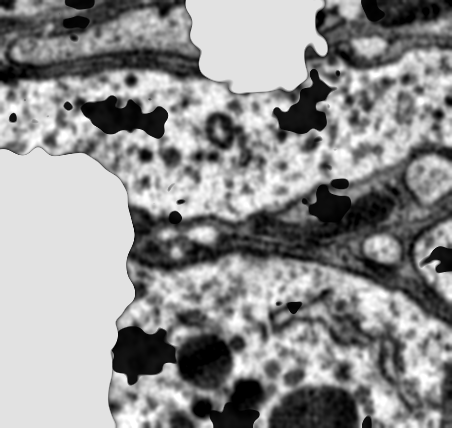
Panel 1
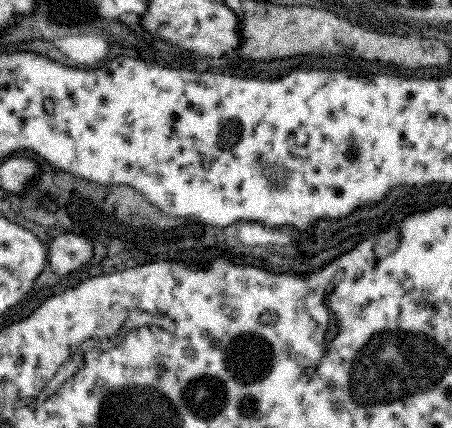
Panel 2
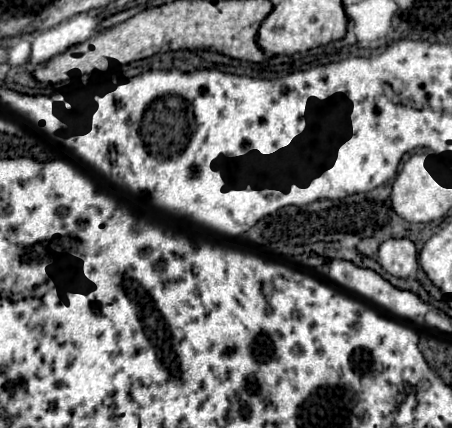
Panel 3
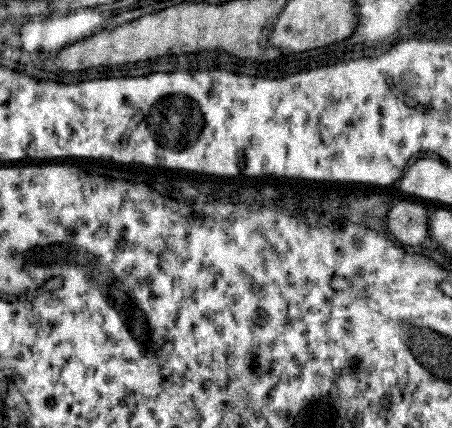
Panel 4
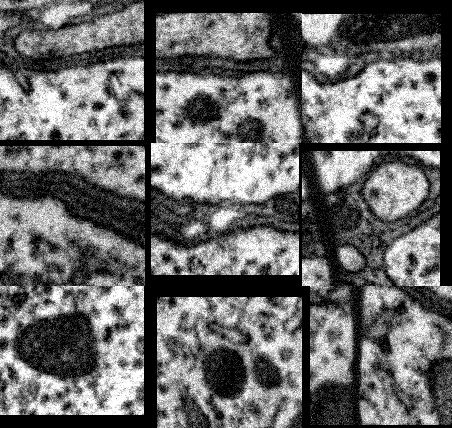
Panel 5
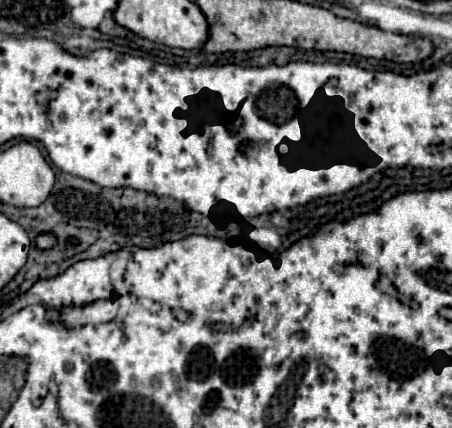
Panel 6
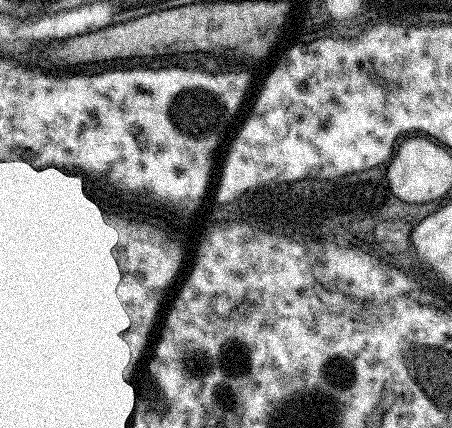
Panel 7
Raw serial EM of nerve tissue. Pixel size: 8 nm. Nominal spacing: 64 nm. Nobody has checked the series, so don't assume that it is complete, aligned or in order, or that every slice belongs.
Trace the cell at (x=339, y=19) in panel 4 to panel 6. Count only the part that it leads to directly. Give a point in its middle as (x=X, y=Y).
(x=164, y=16)

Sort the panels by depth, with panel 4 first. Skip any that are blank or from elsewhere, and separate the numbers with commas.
4, 3, 7, 6, 5, 1, 2

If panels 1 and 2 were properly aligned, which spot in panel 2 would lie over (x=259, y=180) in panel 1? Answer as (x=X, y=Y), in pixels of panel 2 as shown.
(x=192, y=180)

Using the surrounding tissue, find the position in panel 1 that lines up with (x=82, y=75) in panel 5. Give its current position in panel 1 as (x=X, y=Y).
(x=76, y=81)

